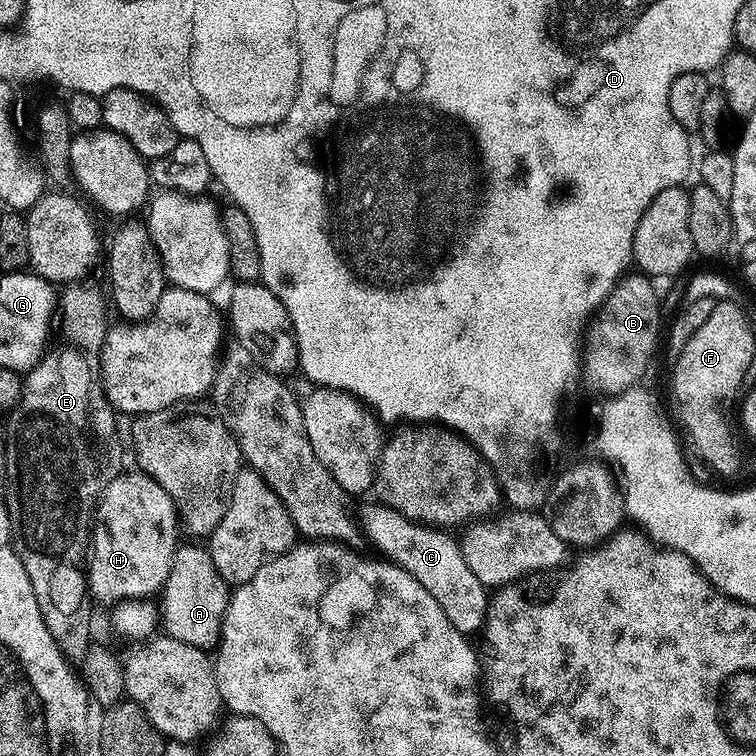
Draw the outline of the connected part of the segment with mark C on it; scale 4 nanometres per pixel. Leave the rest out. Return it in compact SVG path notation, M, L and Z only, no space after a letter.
M379 502L364 504L358 512L358 528L383 559L398 565L406 574L418 578L425 590L433 596L434 602L442 606L442 614L450 618L450 622L459 632L473 634L483 629L484 615L488 612L490 599L489 589L484 587L470 566L466 566L466 558L462 558L457 537L441 530L436 526L419 523L415 520L407 520L404 515L395 508L388 508Z

